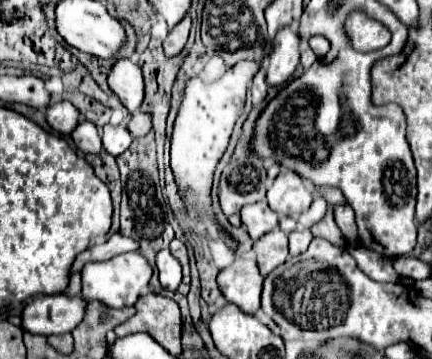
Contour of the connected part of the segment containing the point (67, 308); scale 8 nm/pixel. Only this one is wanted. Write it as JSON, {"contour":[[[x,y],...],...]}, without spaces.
{"contour":[[[65,294],[37,296],[21,312],[21,328],[31,334],[51,336],[71,332],[85,312],[83,298],[67,298]]]}

